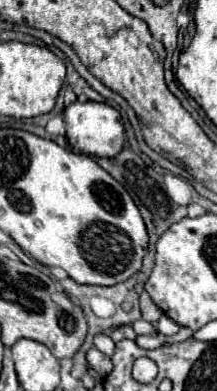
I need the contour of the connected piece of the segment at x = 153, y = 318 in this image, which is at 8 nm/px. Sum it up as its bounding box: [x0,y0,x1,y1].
[141,292,163,322]

